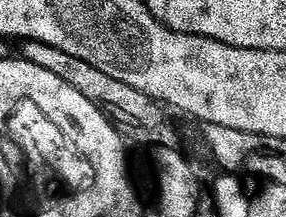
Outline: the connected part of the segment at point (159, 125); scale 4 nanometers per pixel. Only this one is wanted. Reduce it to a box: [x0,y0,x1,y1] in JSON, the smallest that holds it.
[23,41,181,150]

